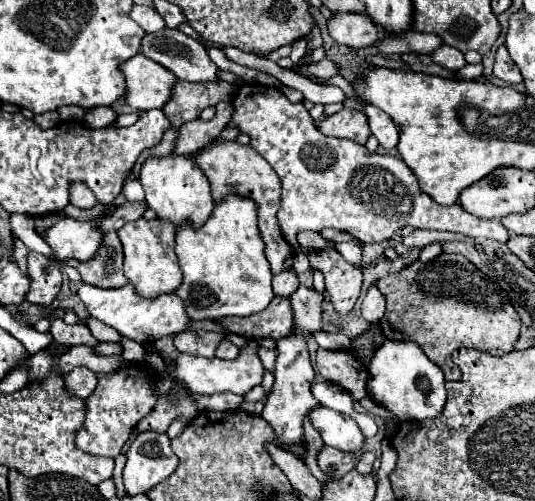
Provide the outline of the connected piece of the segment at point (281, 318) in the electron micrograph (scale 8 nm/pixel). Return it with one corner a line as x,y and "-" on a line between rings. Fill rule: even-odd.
273,297
271,305
263,309
261,313
249,315
249,317
225,317
215,319
223,329
237,333
245,339
281,339
285,337
293,327
293,313
289,297

